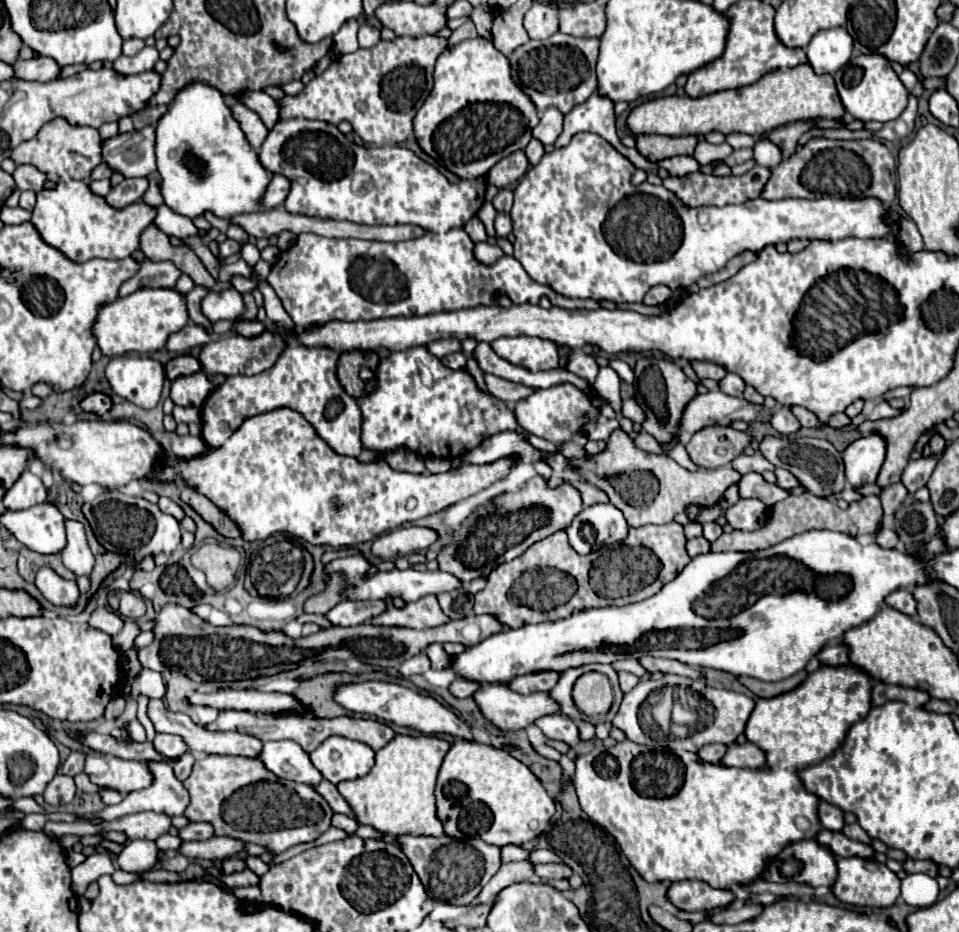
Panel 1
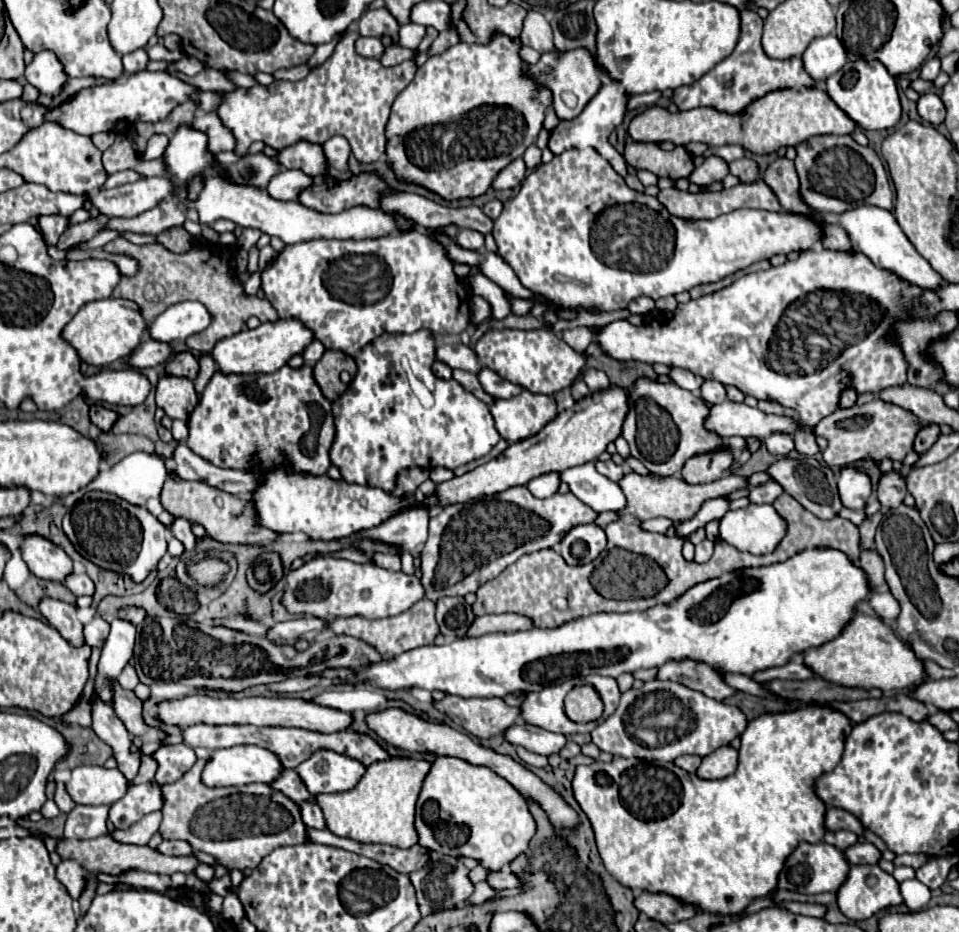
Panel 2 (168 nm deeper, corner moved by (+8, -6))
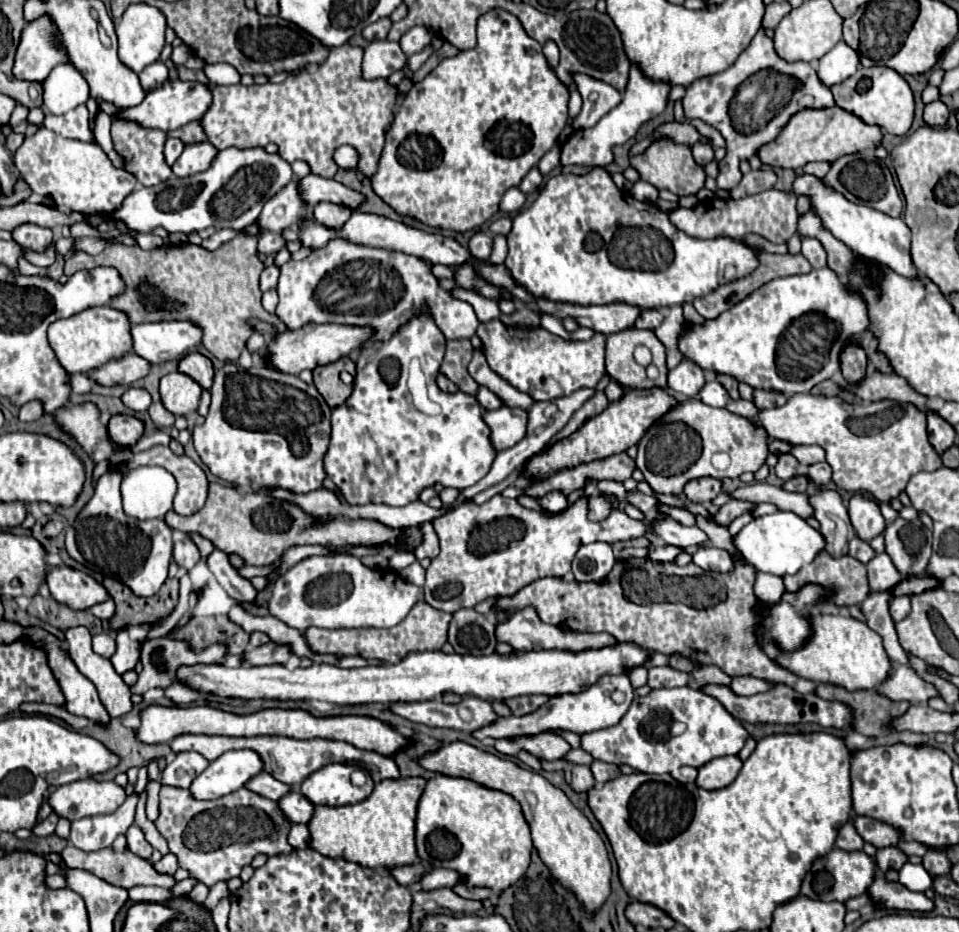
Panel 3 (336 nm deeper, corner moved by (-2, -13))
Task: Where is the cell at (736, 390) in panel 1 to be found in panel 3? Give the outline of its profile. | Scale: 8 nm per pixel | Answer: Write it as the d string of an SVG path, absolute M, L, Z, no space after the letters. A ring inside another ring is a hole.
M709 379L709 381L705 383L705 387L701 389L699 397L701 397L703 403L707 403L707 405L711 405L711 407L725 407L725 405L729 403L729 393L727 393L725 387L723 387L719 381L715 381L715 379Z

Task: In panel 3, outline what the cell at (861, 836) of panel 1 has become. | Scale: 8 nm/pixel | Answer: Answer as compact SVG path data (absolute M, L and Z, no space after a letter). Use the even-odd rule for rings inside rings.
M845 823L839 829L839 837L837 837L837 843L835 845L839 849L845 849L845 851L861 851L863 849L863 839L853 829L853 823Z

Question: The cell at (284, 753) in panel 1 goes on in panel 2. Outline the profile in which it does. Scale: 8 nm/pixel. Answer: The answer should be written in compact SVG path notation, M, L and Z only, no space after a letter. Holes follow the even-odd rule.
M231 746L231 748L221 748L221 750L215 750L205 768L203 768L203 774L201 774L201 782L209 788L217 786L217 788L223 788L223 786L243 786L243 784L251 784L251 782L271 782L273 778L279 776L279 772L283 770L279 758L275 754L271 754L269 750L265 748L259 748L259 746Z

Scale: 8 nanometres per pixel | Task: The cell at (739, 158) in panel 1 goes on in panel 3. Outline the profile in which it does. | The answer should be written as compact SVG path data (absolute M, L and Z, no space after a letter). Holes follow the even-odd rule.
M761 167L759 171L749 171L743 175L741 183L731 191L731 197L741 199L741 197L749 197L755 193L767 191L775 185L775 181L777 181L777 175L769 167Z

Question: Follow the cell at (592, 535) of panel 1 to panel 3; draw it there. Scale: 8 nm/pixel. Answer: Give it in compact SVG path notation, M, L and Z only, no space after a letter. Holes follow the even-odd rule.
M595 541L581 545L573 559L573 575L577 581L599 581L615 565L613 549L609 543Z

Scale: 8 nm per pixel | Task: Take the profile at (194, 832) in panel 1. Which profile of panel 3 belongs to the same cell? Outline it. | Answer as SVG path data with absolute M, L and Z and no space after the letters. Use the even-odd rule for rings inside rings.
M167 853L167 855L161 857L161 861L155 863L155 869L161 871L161 873L171 873L173 875L179 869L179 861L177 861L177 857L173 853Z

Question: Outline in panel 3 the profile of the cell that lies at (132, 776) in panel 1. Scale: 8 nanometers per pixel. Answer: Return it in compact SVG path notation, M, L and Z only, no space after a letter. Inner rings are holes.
M79 779L57 787L57 791L49 795L49 803L59 817L75 821L89 815L113 813L125 801L125 797L125 787L117 785L115 781Z

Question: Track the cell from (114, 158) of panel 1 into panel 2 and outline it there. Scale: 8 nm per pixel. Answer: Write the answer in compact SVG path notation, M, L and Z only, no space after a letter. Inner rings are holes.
M155 134L151 136L149 144L147 144L147 150L143 154L143 160L155 160L155 158L161 158L163 156L163 150L167 148L167 142L169 142L169 136L165 134Z

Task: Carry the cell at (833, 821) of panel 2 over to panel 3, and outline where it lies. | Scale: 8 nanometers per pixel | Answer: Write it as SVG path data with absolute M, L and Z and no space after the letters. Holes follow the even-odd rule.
M855 817L853 819L853 825L855 825L857 833L867 843L875 845L877 849L889 847L889 845L897 845L897 841L899 841L899 833L893 827L877 821L877 819L871 819L871 817Z

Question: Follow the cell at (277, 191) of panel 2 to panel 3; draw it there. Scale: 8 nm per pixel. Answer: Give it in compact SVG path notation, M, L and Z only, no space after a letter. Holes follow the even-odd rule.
M317 175L303 177L299 181L299 193L301 193L301 199L309 207L315 207L321 201L331 201L331 203L339 203L339 205L357 209L357 205L363 201L363 195L347 189L339 181L317 177Z

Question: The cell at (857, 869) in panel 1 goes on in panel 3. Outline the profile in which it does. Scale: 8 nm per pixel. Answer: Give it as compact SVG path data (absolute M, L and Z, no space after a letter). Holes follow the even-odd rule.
M875 875L875 881L869 887L867 895L877 909L905 909L921 913L929 913L933 909L933 901L927 899L923 893L909 891L905 885L887 881L883 875Z

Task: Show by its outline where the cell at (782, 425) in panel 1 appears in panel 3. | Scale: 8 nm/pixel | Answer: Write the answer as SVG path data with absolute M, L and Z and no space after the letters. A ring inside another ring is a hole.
M791 453L779 455L779 461L777 461L777 465L775 465L775 473L777 473L779 479L787 481L787 479L795 477L795 475L799 473L799 469L801 469L801 463L799 463Z

